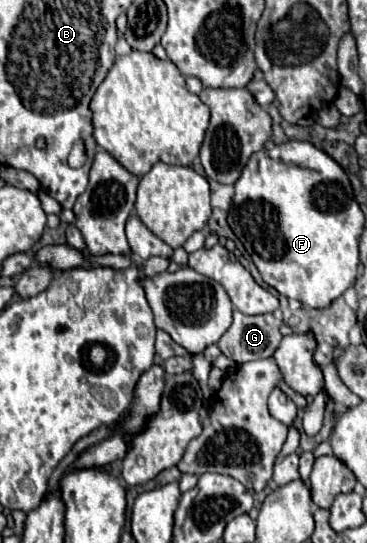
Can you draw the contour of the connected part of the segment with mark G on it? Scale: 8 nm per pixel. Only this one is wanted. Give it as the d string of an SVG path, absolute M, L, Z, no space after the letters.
M233 311L233 323L219 339L217 347L221 353L235 363L247 363L255 359L273 357L279 347L281 321L267 315L243 315L241 311Z

